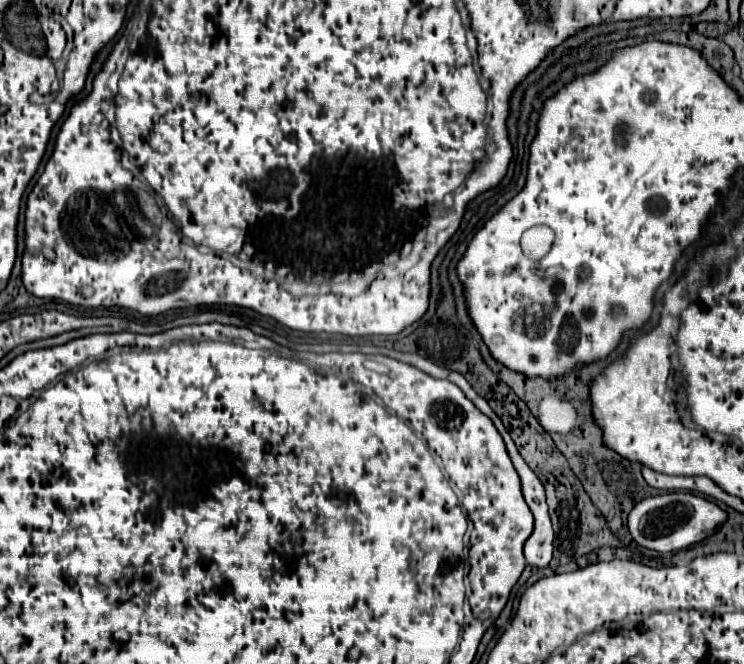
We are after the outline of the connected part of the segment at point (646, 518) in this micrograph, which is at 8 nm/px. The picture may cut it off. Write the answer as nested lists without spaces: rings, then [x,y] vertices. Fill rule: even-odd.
[[[674,491],[674,493],[664,493],[664,495],[648,497],[646,501],[640,501],[630,511],[628,531],[638,545],[658,553],[670,553],[704,541],[724,521],[726,521],[726,513],[716,503],[688,491]]]

